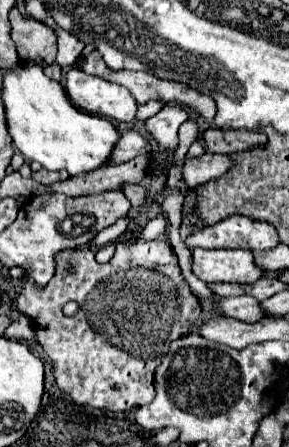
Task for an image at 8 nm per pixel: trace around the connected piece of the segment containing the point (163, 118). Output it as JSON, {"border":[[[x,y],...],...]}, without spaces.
{"border":[[[165,106],[157,116],[149,118],[145,126],[161,146],[177,148],[177,130],[187,118],[189,114],[187,110],[181,110],[181,106]]]}

